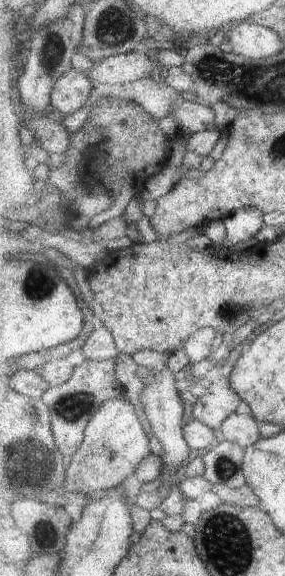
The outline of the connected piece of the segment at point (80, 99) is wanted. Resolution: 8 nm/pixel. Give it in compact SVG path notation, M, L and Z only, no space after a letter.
M73 68L60 77L51 94L51 108L56 117L63 119L82 110L88 104L94 87L94 82L85 71Z

